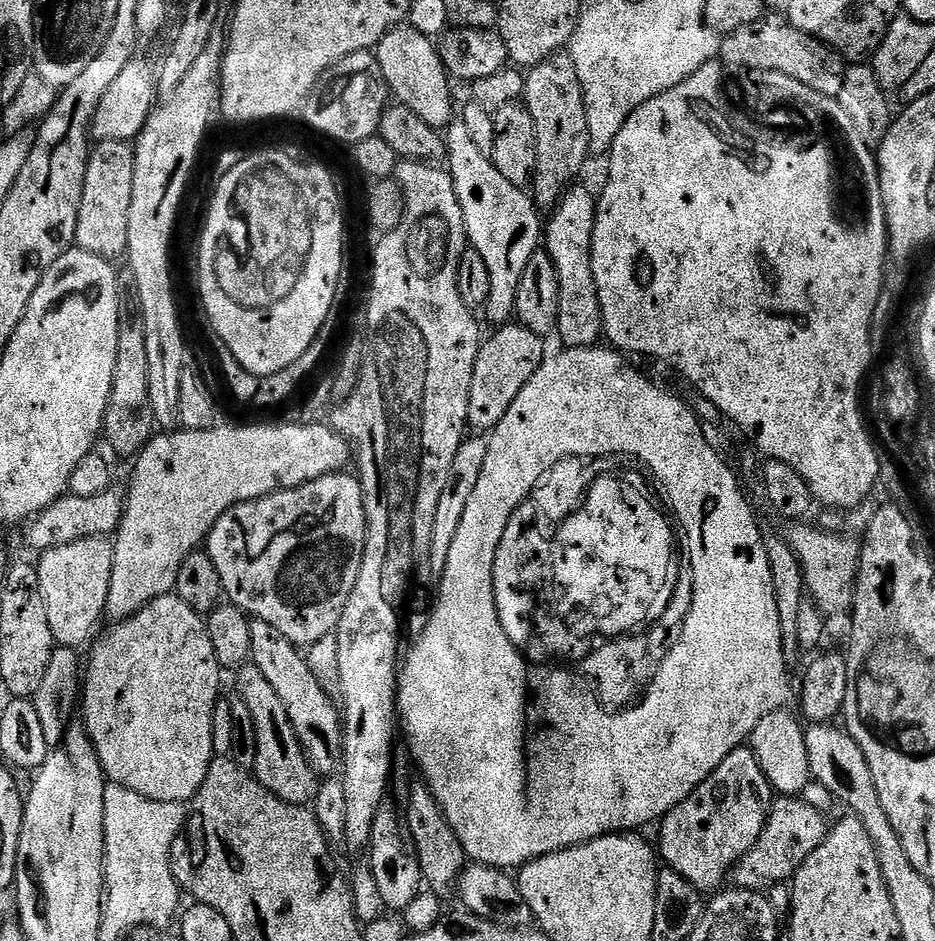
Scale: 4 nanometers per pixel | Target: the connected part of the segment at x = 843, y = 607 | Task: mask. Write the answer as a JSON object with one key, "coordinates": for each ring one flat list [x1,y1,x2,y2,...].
{"coordinates":[[800,522,786,533,788,545,794,550,804,575,804,586,811,603,815,604,821,612,847,613,852,607,852,596,856,593,856,571,860,569,860,544,853,537,841,536,839,532,825,532,819,526,807,528,807,523]]}

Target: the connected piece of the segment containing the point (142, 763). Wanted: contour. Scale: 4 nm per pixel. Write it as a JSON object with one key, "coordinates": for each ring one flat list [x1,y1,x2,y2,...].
{"coordinates":[[175,594,159,596,151,600,142,611,137,612,131,619,117,623,116,628,96,649,92,657,86,660,86,679,82,684,82,726,88,732,96,756,104,767,104,775,109,781,118,786,126,786,126,790,134,790,134,794,142,794,142,798,150,798,154,802,174,802,187,805,196,799,202,782,206,782,206,774,210,770,214,759,212,747,216,740,212,737,212,711,216,708,216,699,220,696,220,675,222,669,218,658,214,654,214,642,210,642,210,634,205,617,196,612,182,598]]}

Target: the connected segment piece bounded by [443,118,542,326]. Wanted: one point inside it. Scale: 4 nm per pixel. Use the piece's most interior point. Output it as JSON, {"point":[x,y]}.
{"point":[502,221]}

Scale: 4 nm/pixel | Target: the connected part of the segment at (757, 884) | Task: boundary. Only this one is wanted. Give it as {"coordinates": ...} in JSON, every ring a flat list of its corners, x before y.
{"coordinates":[[777,795,772,802,772,808,768,811,768,821,758,838,758,842,752,847,747,856,743,856,739,864,732,869,730,880,737,889,746,892,767,893,767,888,776,888,780,883,791,881,797,870,822,846,822,842,828,837,830,827,825,813,814,810,800,796]]}

